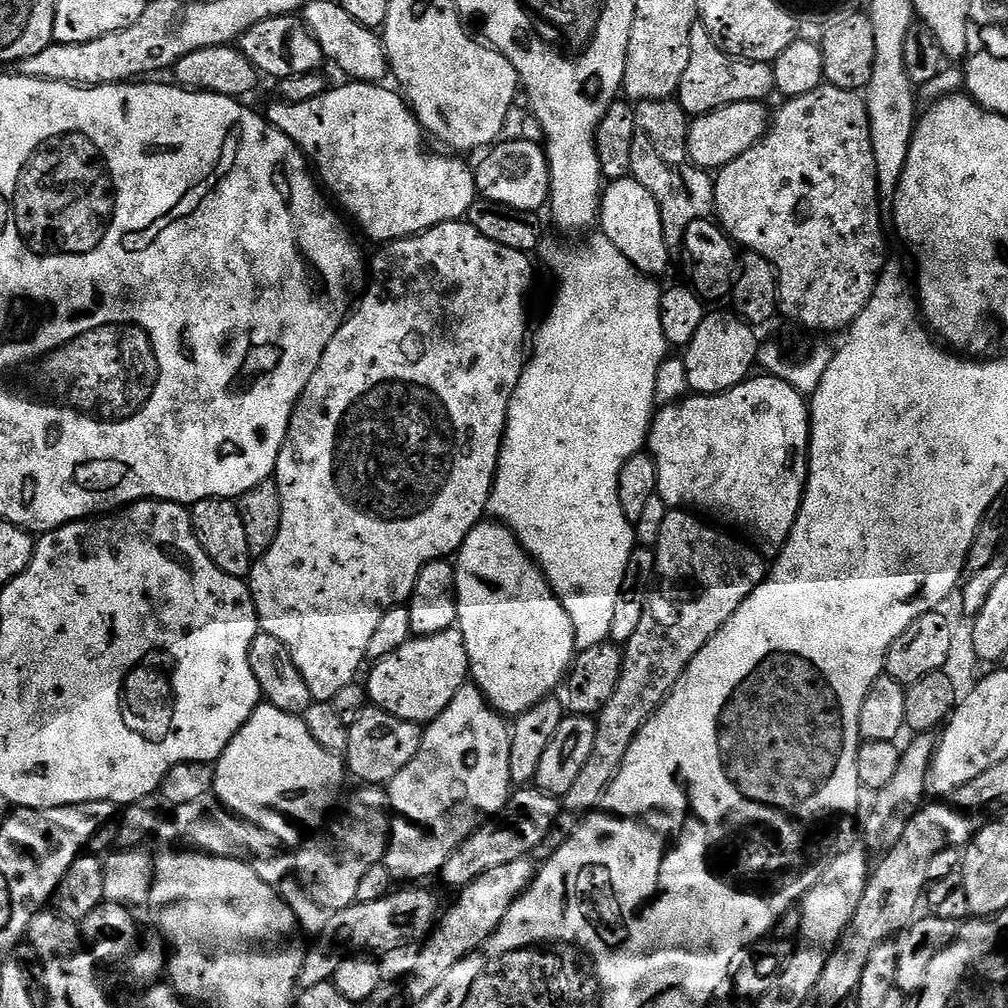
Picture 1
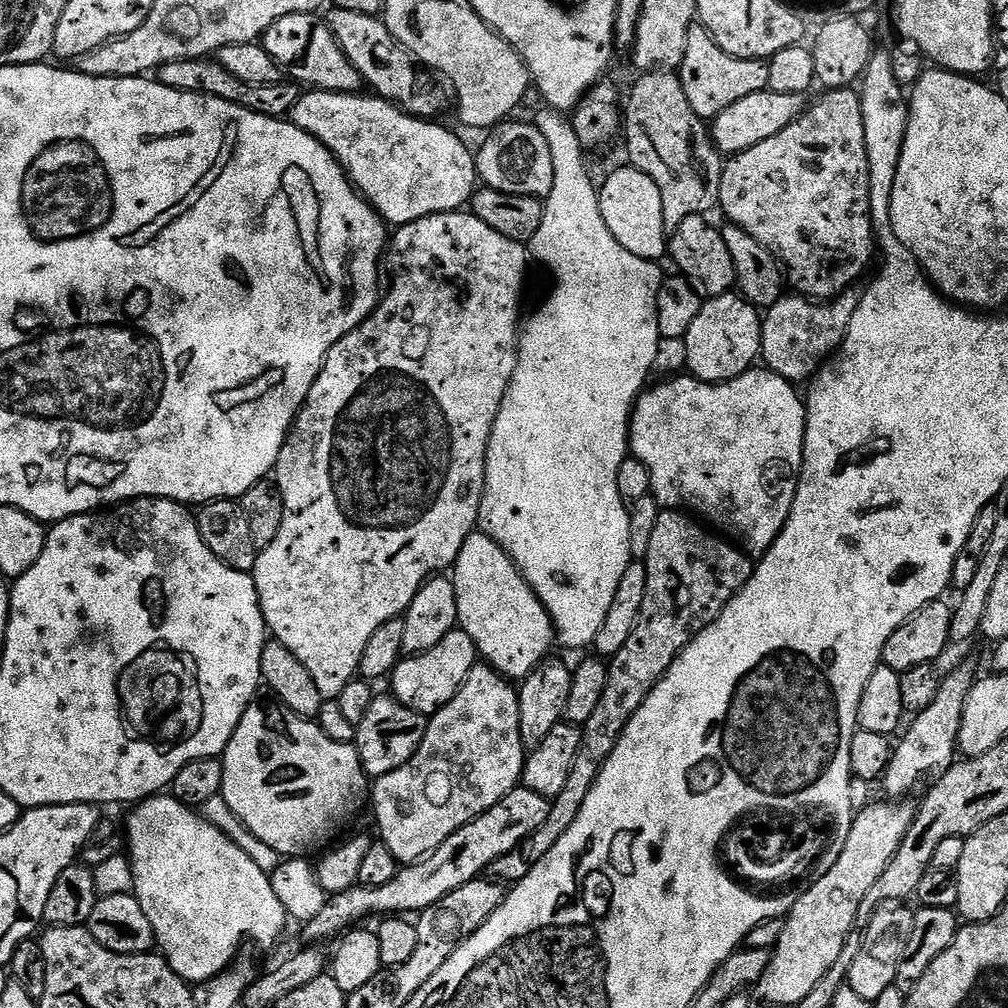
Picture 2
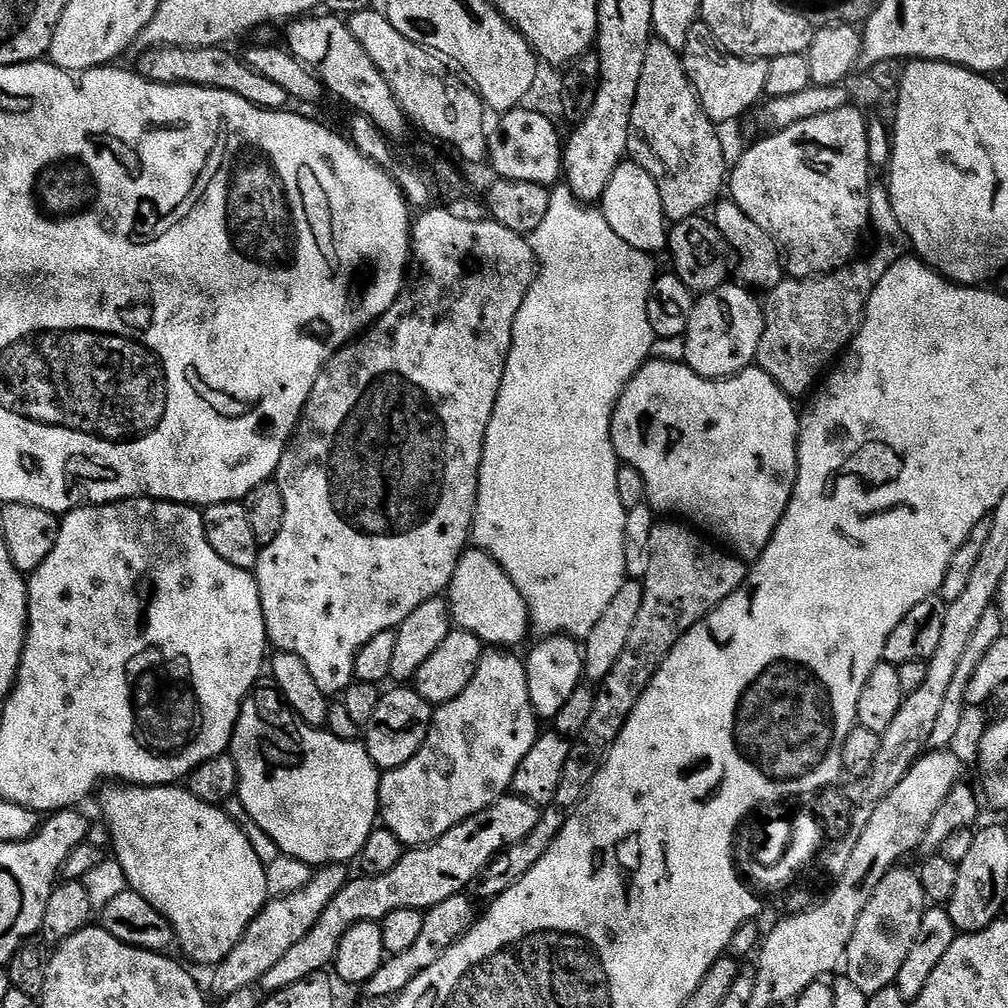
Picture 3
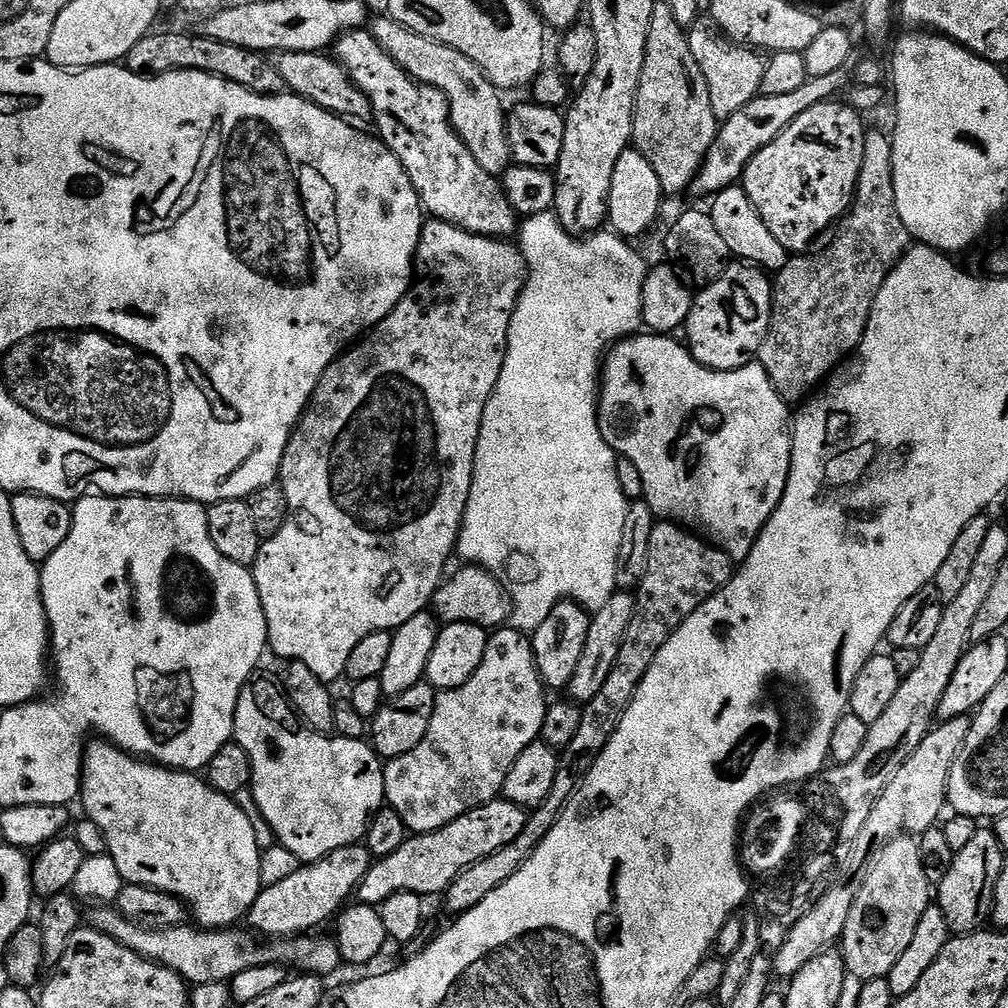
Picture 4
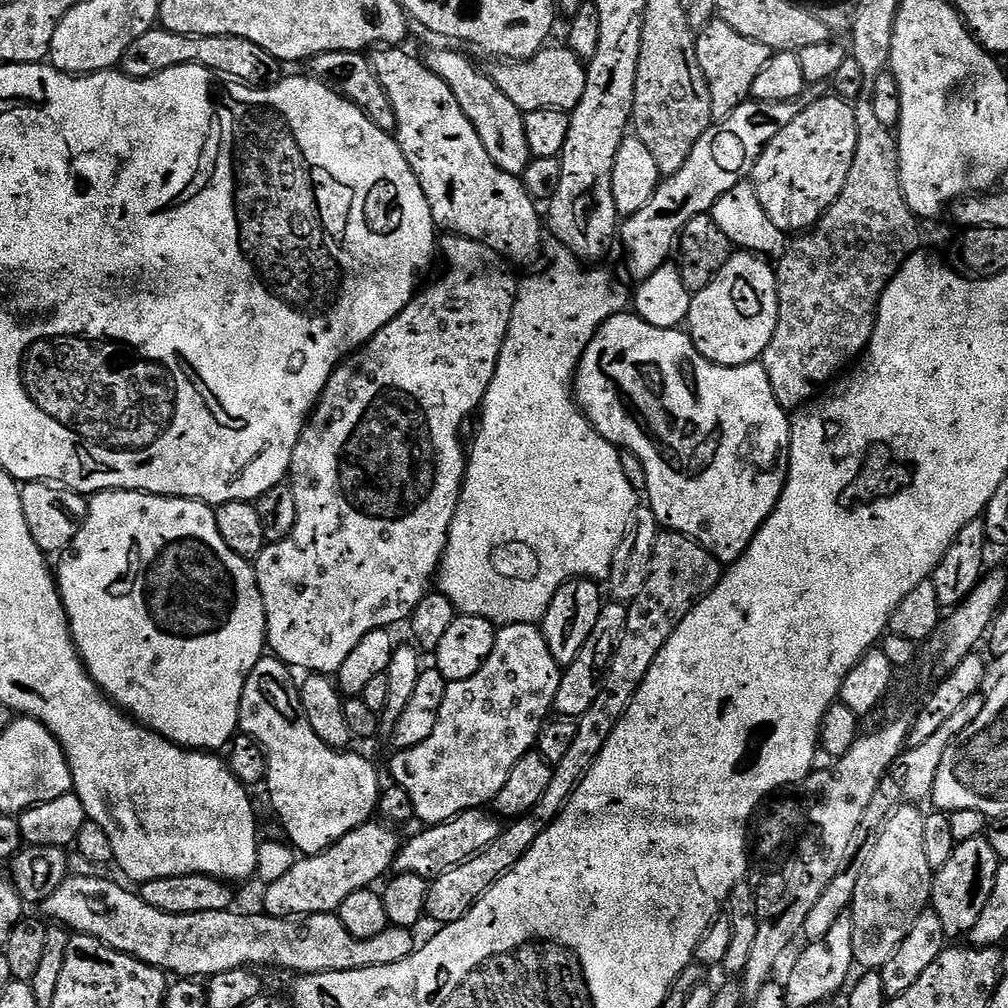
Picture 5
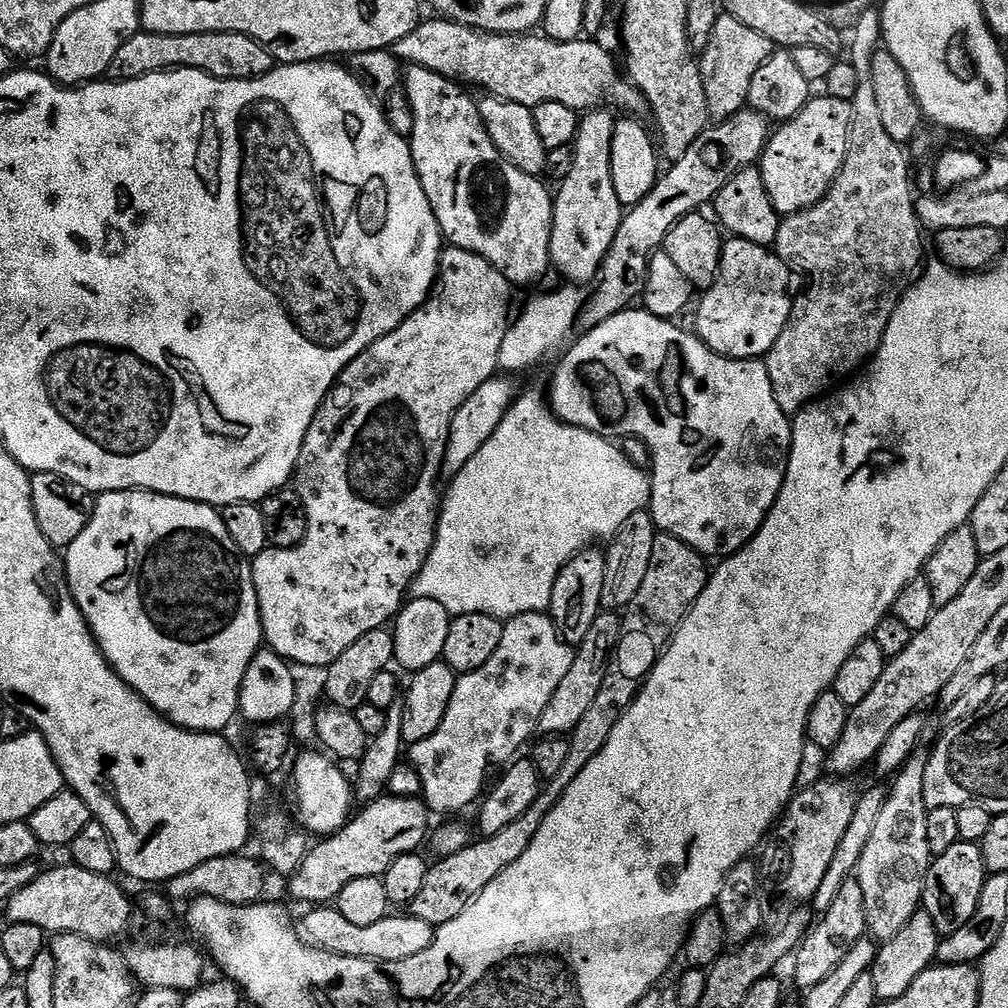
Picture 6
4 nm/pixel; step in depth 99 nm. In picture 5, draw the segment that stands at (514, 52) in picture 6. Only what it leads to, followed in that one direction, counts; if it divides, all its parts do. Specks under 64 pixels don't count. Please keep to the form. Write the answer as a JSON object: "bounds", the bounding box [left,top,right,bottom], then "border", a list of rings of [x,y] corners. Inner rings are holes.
{"bounds":[490,46,586,113],"border":[[[545,46],[539,52],[529,56],[526,60],[515,62],[500,62],[496,69],[490,72],[493,82],[518,106],[521,112],[537,112],[543,108],[556,108],[560,112],[571,113],[572,109],[578,106],[582,98],[582,90],[586,90],[585,61],[577,55],[572,48],[551,48]]]}

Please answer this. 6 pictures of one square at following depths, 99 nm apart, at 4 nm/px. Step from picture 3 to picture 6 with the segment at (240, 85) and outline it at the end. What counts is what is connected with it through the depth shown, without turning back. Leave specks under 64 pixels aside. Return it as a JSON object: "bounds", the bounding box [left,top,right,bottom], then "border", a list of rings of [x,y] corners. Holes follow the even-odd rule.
{"bounds":[108,30,274,81],"border":[[[143,30],[129,36],[114,54],[108,72],[113,81],[137,80],[155,72],[193,68],[220,80],[253,80],[271,72],[274,57],[265,45],[241,32],[203,32],[202,34],[154,34]]]}

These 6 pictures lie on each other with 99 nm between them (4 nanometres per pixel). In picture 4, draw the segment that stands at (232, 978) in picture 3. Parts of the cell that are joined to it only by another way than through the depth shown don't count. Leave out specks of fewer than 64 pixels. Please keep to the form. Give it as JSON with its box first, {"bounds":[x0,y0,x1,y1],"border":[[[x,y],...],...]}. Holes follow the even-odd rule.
{"bounds":[246,846,369,938],"border":[[[360,846],[334,850],[321,860],[305,863],[277,885],[261,891],[247,914],[246,924],[271,938],[292,938],[307,933],[304,932],[307,928],[316,928],[323,920],[331,921],[349,903],[348,895],[359,889],[369,867],[369,853]]]}

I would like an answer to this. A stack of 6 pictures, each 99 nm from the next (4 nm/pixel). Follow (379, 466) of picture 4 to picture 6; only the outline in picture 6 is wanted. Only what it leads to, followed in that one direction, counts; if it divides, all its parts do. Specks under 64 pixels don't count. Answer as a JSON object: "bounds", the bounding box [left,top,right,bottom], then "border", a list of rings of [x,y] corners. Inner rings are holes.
{"bounds":[250,246,514,669],"border":[[[448,246],[445,249],[444,257],[440,260],[438,287],[425,300],[424,305],[417,312],[411,312],[390,334],[374,341],[362,355],[354,358],[354,362],[347,364],[342,375],[337,378],[336,384],[328,391],[328,397],[320,403],[314,422],[304,439],[302,454],[298,458],[294,473],[294,490],[306,510],[306,538],[296,548],[272,548],[258,554],[251,561],[250,571],[258,594],[260,625],[264,627],[264,640],[267,647],[287,660],[289,665],[305,664],[308,668],[327,669],[338,657],[346,654],[346,650],[354,646],[354,642],[358,642],[362,634],[385,627],[400,611],[409,595],[412,581],[422,570],[436,537],[438,509],[442,503],[442,488],[436,483],[442,480],[450,422],[458,406],[462,406],[462,402],[466,402],[466,398],[474,394],[474,390],[478,390],[482,382],[497,375],[500,368],[499,351],[510,323],[508,299],[511,298],[512,292],[514,293],[513,285],[509,284],[508,279],[490,262],[486,262],[486,258],[461,248]]]}

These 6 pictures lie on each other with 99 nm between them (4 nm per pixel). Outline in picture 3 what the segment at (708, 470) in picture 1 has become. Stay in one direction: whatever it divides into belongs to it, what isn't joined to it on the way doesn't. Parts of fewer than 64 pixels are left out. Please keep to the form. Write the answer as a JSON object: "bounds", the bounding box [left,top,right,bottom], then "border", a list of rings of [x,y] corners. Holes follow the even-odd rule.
{"bounds":[610,358,800,562],"border":[[[652,358],[637,370],[636,375],[629,381],[617,400],[610,426],[612,445],[617,457],[623,463],[638,470],[638,474],[642,474],[642,482],[646,482],[647,503],[653,513],[669,512],[672,515],[669,517],[683,518],[689,525],[695,526],[701,533],[707,534],[713,541],[719,542],[725,549],[731,550],[741,561],[755,562],[766,550],[770,538],[774,538],[774,530],[786,514],[792,491],[796,485],[796,442],[800,438],[800,416],[798,408],[796,412],[796,408],[792,404],[795,404],[793,397],[786,395],[776,385],[774,378],[770,378],[770,374],[766,374],[758,366],[746,368],[737,376],[728,377],[727,380],[707,380],[683,362],[675,364],[672,360]]]}

